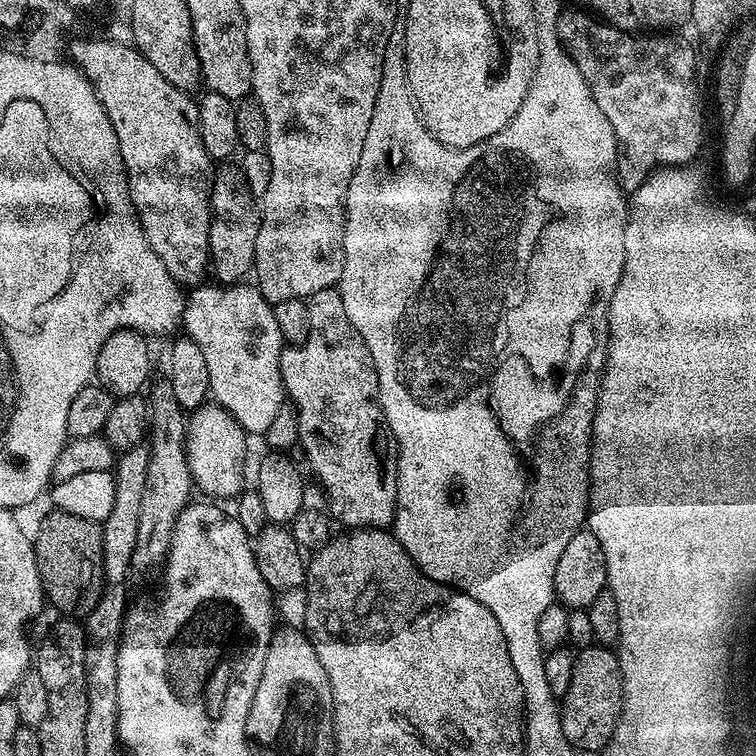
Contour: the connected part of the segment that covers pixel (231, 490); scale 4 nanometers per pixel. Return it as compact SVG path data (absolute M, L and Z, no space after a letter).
M205 402L187 417L184 454L192 483L205 492L205 497L225 502L245 491L244 459L248 456L248 440L244 427L226 409L215 402Z

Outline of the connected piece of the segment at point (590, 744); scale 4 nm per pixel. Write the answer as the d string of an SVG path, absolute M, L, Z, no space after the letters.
M589 646L579 649L572 657L570 684L559 697L558 709L562 734L573 749L603 749L615 727L620 707L620 659L608 646Z

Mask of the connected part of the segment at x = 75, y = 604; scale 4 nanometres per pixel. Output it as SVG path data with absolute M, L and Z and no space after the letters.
M55 510L34 532L34 547L38 574L44 587L47 603L60 611L64 618L86 618L104 589L104 555L102 554L103 527L97 521L77 518Z

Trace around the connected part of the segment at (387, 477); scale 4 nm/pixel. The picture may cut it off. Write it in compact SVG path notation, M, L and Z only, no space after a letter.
M336 288L318 290L318 294L307 297L306 303L310 310L310 334L304 344L288 346L281 351L280 373L287 399L296 407L299 442L305 448L307 467L310 466L316 471L315 479L328 496L328 510L333 521L336 519L338 523L345 524L343 527L348 530L353 528L387 529L396 516L396 457L398 452L394 447L388 426L384 422L384 411L380 408L378 374L374 366L374 358L370 358L370 350L366 350L366 342L362 342L362 334L358 334L358 330L354 330L354 322L350 322L350 317L346 315L346 306L342 306L342 298Z

